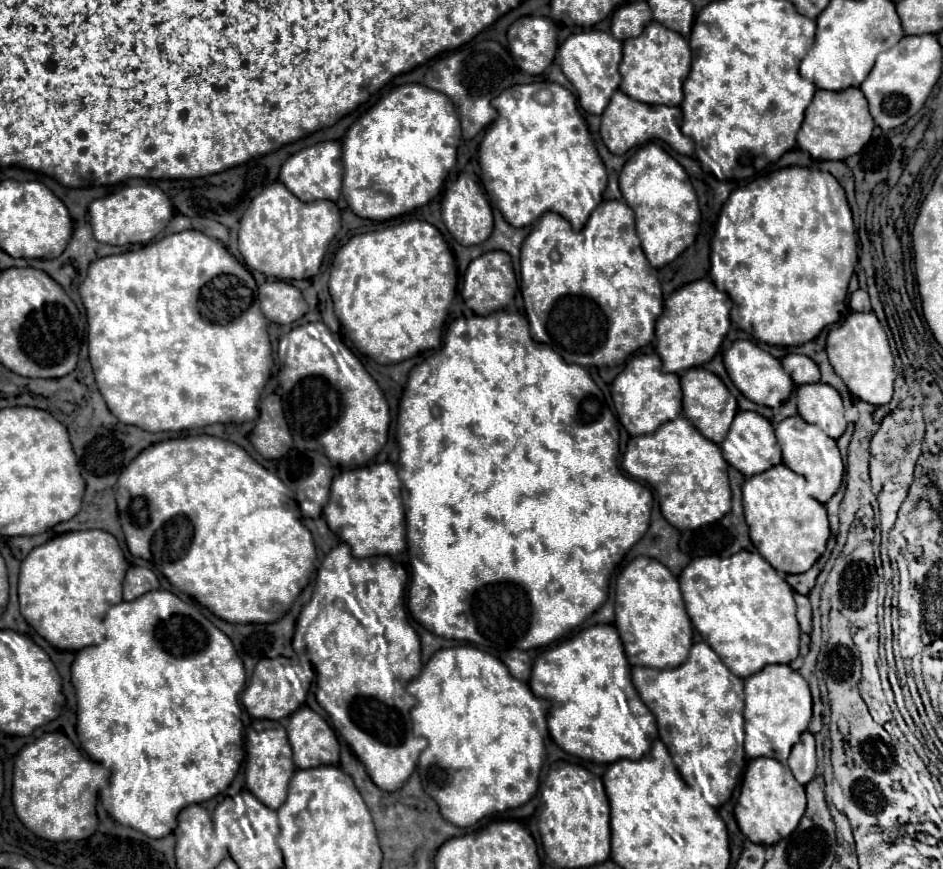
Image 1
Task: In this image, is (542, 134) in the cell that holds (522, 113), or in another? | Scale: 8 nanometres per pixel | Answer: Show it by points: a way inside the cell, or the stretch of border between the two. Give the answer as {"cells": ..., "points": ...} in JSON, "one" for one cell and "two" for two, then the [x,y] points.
{"cells":"one","points":[[542,125]]}

